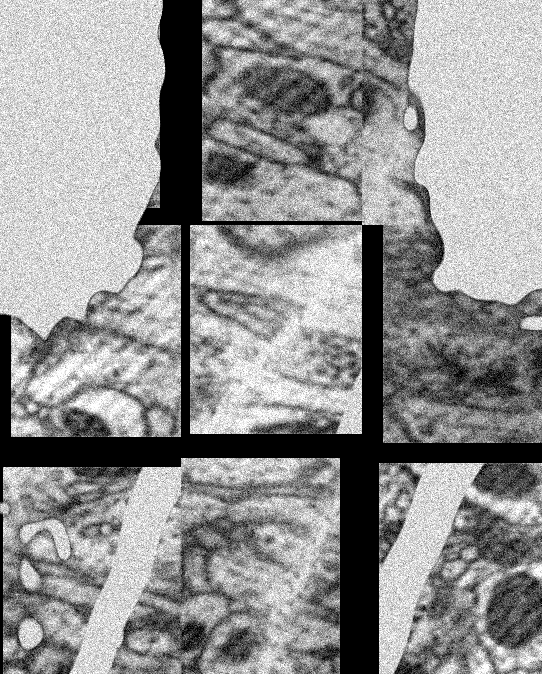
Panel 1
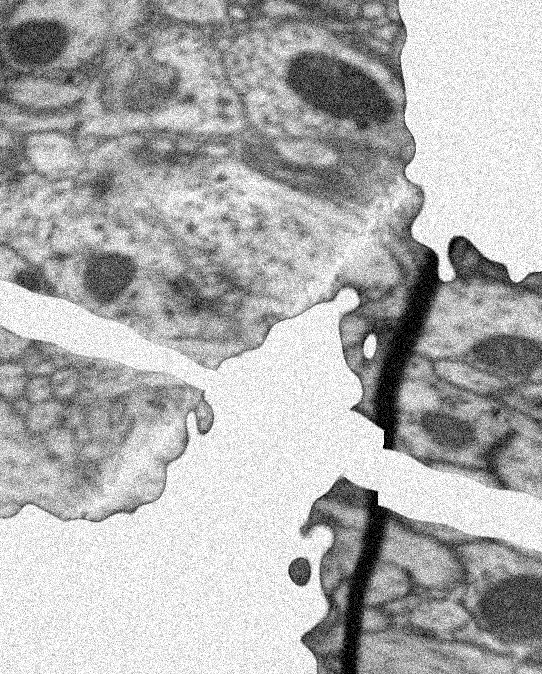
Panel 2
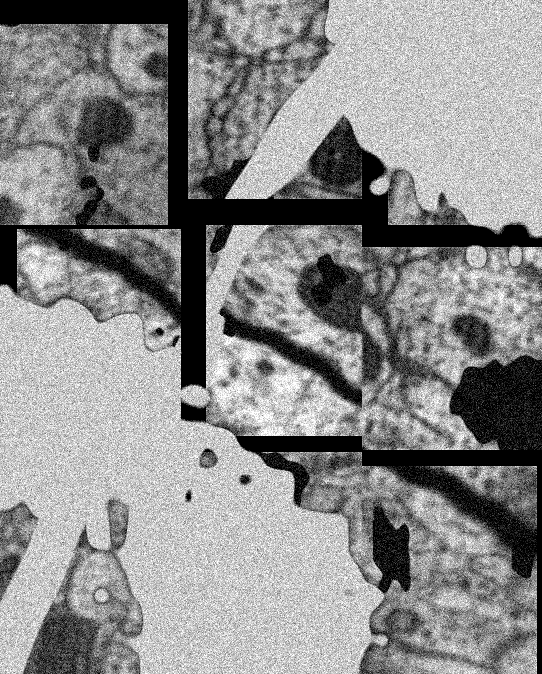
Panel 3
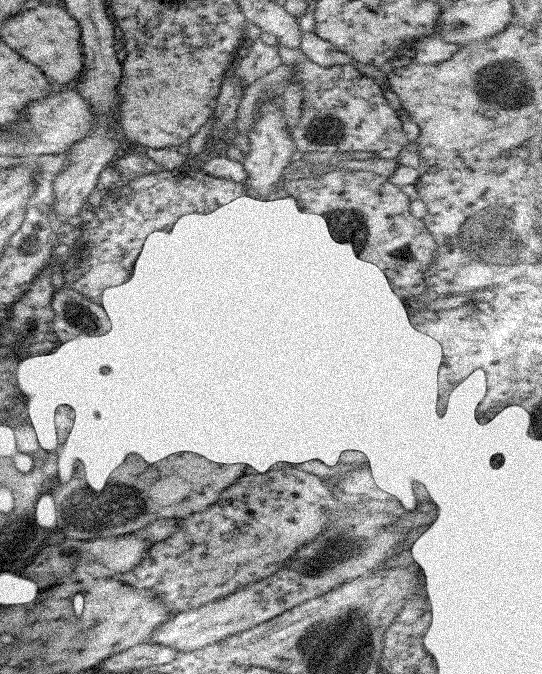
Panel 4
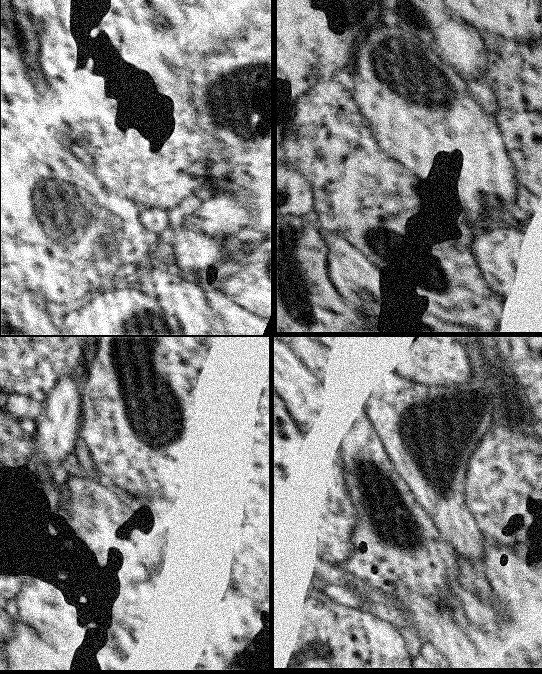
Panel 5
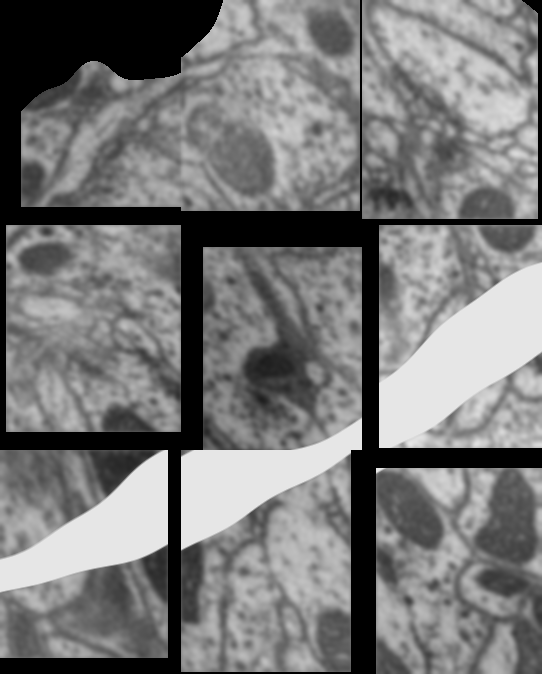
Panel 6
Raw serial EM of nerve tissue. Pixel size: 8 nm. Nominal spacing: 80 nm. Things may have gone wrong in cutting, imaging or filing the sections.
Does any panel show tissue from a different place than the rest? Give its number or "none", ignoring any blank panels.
none

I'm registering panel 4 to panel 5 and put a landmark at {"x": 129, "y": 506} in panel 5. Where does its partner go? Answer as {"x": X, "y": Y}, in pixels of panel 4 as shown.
{"x": 360, "y": 148}

